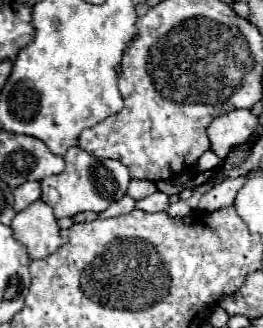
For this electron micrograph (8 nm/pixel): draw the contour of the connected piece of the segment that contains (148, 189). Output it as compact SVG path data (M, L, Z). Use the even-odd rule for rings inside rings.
M132 180L130 186L128 186L128 196L132 196L134 200L146 198L152 192L156 192L156 184L150 182L150 180Z

